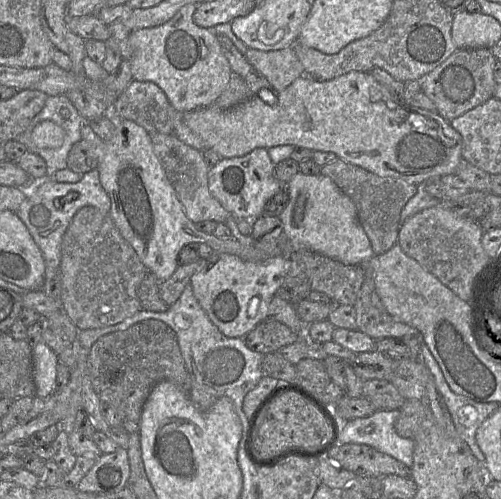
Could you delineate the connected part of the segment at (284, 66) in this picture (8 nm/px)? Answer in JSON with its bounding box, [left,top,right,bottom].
[244,47,306,92]

